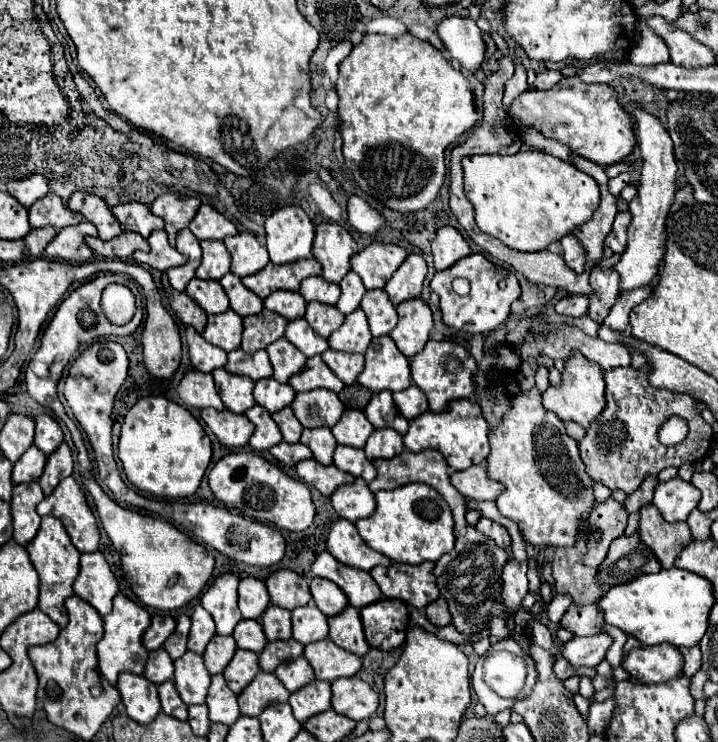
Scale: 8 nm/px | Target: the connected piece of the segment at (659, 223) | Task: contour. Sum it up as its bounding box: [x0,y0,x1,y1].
[613,106,677,292]

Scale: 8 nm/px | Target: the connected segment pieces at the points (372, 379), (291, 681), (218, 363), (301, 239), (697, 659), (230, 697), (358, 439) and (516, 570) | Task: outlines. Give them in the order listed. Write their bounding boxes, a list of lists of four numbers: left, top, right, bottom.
[[359,336,411,392],[275,656,315,692],[187,326,227,372],[265,206,315,264],[679,646,701,676],[207,674,241,726],[331,410,373,448],[501,560,529,612]]

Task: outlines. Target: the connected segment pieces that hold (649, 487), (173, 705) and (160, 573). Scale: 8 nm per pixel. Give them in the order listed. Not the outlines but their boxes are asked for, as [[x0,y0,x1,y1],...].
[[625,476,657,514],[159,680,187,720],[83,472,213,612]]

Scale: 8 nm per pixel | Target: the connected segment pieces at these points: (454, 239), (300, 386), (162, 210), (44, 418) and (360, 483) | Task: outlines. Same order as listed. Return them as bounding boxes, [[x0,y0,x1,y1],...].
[[431,226,471,270],[289,356,343,392],[151,192,201,246],[35,414,63,454],[331,478,375,522]]

